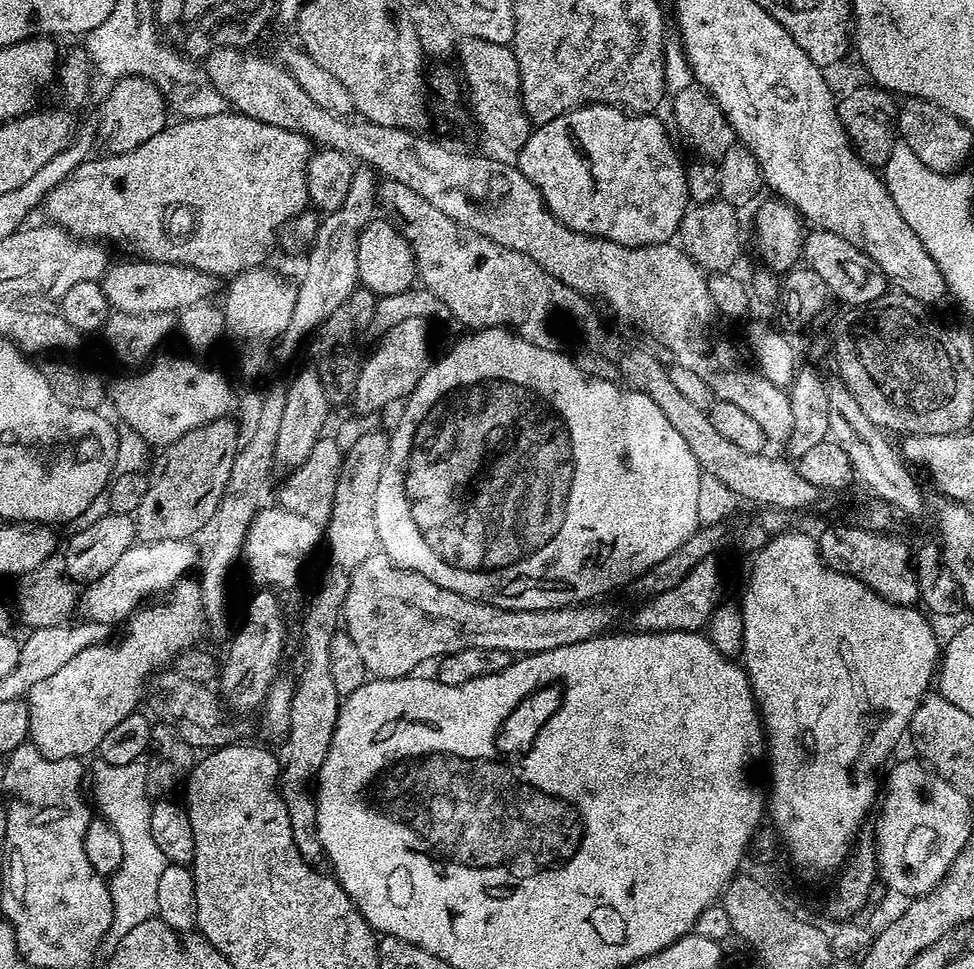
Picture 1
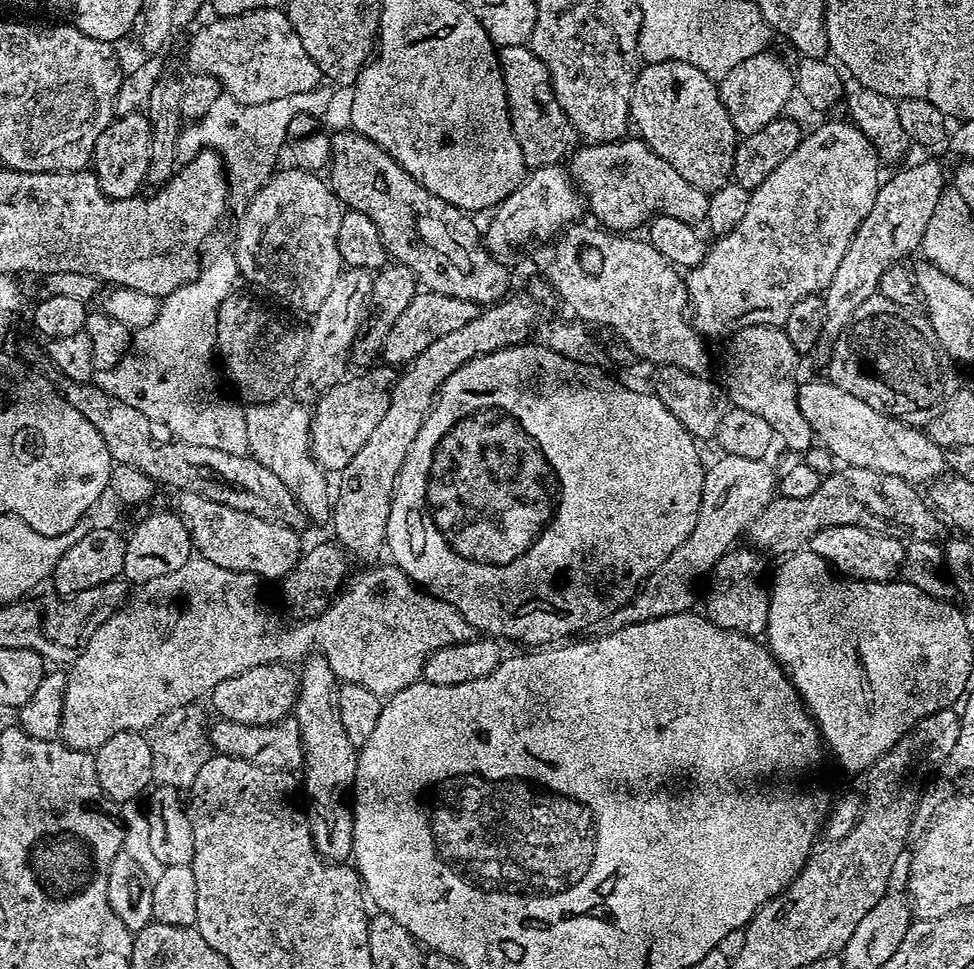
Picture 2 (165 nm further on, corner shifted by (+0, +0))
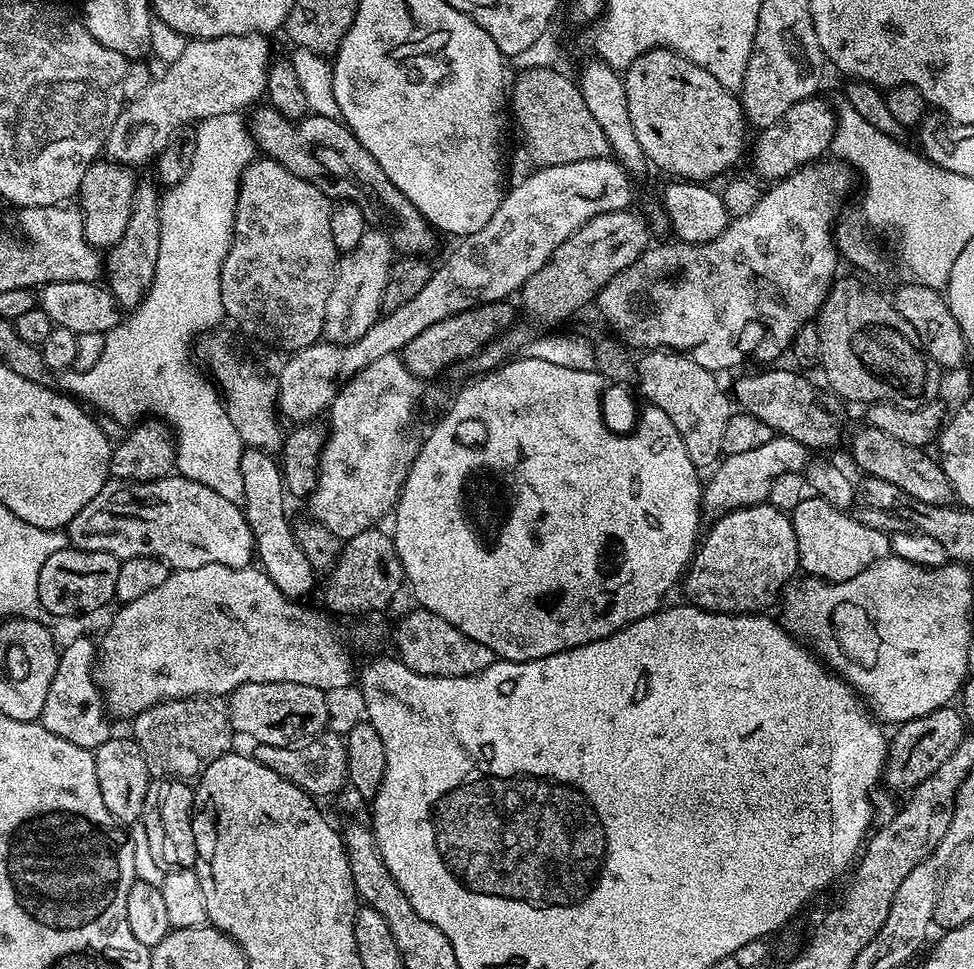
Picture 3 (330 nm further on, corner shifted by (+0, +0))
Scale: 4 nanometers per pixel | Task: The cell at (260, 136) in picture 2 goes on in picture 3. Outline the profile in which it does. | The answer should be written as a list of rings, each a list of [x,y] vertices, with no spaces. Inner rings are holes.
[[[239,112],[219,114],[217,117],[201,120],[194,135],[196,145],[194,158],[188,163],[188,175],[182,178],[182,182],[171,185],[160,197],[160,237],[152,285],[135,309],[104,333],[102,358],[98,358],[98,362],[94,362],[94,366],[90,366],[90,370],[85,372],[61,372],[58,380],[61,384],[59,387],[65,393],[81,401],[89,400],[97,413],[105,412],[124,424],[138,419],[139,416],[148,416],[151,412],[165,416],[176,427],[176,436],[180,439],[176,448],[174,444],[175,471],[187,480],[202,482],[202,486],[218,490],[222,498],[239,501],[244,494],[240,467],[246,445],[238,430],[234,430],[234,422],[230,422],[230,414],[226,414],[224,401],[215,383],[199,367],[196,369],[192,360],[194,361],[196,332],[211,333],[215,329],[212,327],[219,320],[225,319],[220,267],[232,241],[240,175],[248,164],[257,159],[258,149],[256,141],[252,139],[249,121]]]

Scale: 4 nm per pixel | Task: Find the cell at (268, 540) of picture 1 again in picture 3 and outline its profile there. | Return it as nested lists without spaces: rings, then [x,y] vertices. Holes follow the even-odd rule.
[[[169,474],[159,480],[109,479],[100,485],[100,492],[74,514],[66,526],[68,543],[78,550],[98,550],[114,554],[121,562],[135,556],[152,556],[163,560],[172,570],[198,570],[198,566],[221,564],[231,568],[247,568],[254,560],[252,531],[243,507],[230,498],[222,498],[218,490],[202,486],[202,482],[187,480],[179,474]]]

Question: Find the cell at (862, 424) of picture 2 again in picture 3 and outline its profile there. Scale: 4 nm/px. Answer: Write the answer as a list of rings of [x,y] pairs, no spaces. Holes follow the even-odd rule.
[[[784,368],[756,370],[753,376],[744,376],[736,384],[734,400],[739,411],[762,418],[773,433],[788,436],[809,450],[832,448],[840,440],[840,416],[828,405],[828,400],[799,371],[787,372]]]

